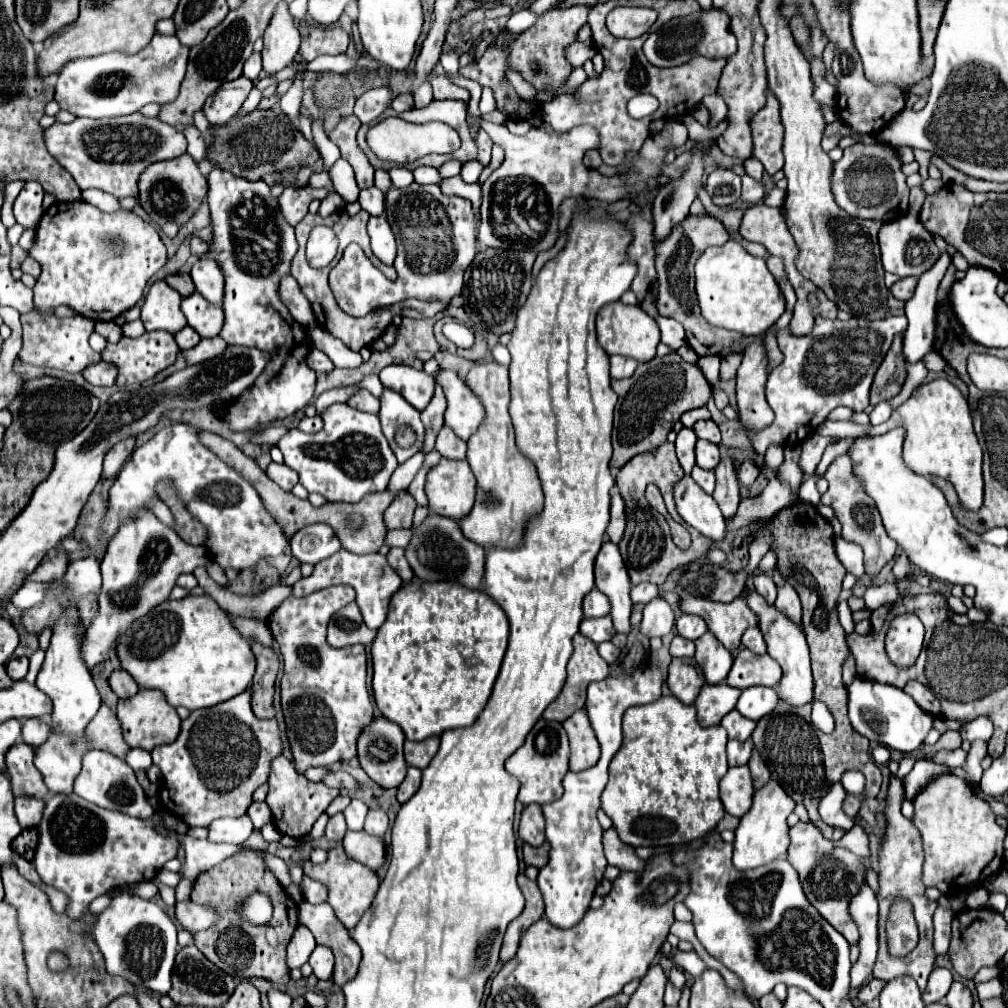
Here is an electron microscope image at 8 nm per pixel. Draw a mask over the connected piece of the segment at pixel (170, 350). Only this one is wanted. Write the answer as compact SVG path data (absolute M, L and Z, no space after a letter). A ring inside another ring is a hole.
M152 331L152 333L140 335L138 339L122 337L118 343L108 343L106 349L102 351L102 359L110 361L110 363L116 363L116 367L120 371L118 379L116 379L116 385L124 387L124 385L142 383L142 381L152 379L154 375L158 375L166 367L174 365L178 353L180 353L180 349L174 341L174 335L170 335L168 331Z

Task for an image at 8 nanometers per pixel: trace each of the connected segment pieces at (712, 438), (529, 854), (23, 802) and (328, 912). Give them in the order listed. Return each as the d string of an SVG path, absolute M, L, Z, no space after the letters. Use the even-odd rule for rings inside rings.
M698 421L694 427L694 433L698 435L698 439L706 439L706 441L710 441L710 443L720 443L720 429L718 429L718 425L714 423L714 421Z
M544 843L540 847L532 847L532 845L524 845L524 863L526 865L534 865L534 867L544 867L546 861L548 861L548 849L550 845Z
M18 797L14 803L16 819L22 829L36 827L42 819L42 809L44 809L44 801L34 799L34 797Z
M304 901L304 903L300 903L298 917L300 917L300 923L312 931L316 943L332 949L332 953L336 957L332 981L338 987L342 987L350 979L354 979L358 973L362 953L360 953L360 947L348 935L348 929L334 915L332 907L328 903L312 905L312 903Z

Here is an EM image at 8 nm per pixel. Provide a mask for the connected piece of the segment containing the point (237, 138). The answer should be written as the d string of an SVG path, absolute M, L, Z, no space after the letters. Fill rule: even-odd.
M256 109L246 117L232 119L230 123L216 127L216 141L208 149L208 159L214 165L250 181L258 181L266 173L298 169L306 163L310 165L318 157L320 153L316 151L316 147L304 139L304 135L292 125L292 121L284 113L272 109Z

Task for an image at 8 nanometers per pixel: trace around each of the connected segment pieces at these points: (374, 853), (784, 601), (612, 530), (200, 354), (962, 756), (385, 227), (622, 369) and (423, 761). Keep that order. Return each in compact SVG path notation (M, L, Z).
M348 831L344 835L344 851L350 859L370 867L372 871L376 871L378 867L384 865L386 861L386 849L384 849L384 839L380 837L372 837L364 831Z
M774 569L772 575L776 587L778 587L778 597L776 597L776 607L782 613L788 613L788 617L792 617L792 621L796 621L800 625L800 599L796 589L786 581L786 577L780 575L780 571Z
M616 487L610 491L610 495L612 495L612 507L610 507L610 525L608 525L606 533L608 533L612 543L618 543L622 539L622 533L624 533L624 527L626 527L624 501L622 501L622 497L620 497Z
M212 337L212 339L202 339L194 349L184 351L188 363L204 363L210 361L214 357L218 357L220 353L224 353L228 347L228 343L222 337Z
M956 749L956 751L948 751L948 753L940 751L936 755L936 761L946 763L948 767L962 767L966 763L966 757L968 757L968 753L964 749Z
M384 215L370 217L368 233L370 233L370 241L372 241L372 253L382 263L392 265L394 257L396 257L396 241L394 241L394 233L392 233L386 217Z
M614 355L614 357L610 357L610 377L612 377L612 379L632 377L636 365L638 365L638 363L632 361L632 359L628 359L628 357Z
M428 737L424 741L406 741L404 743L404 755L406 755L406 763L412 765L412 767L418 767L418 769L424 769L432 757L436 755L438 751L438 745L440 745L440 739L438 737Z

